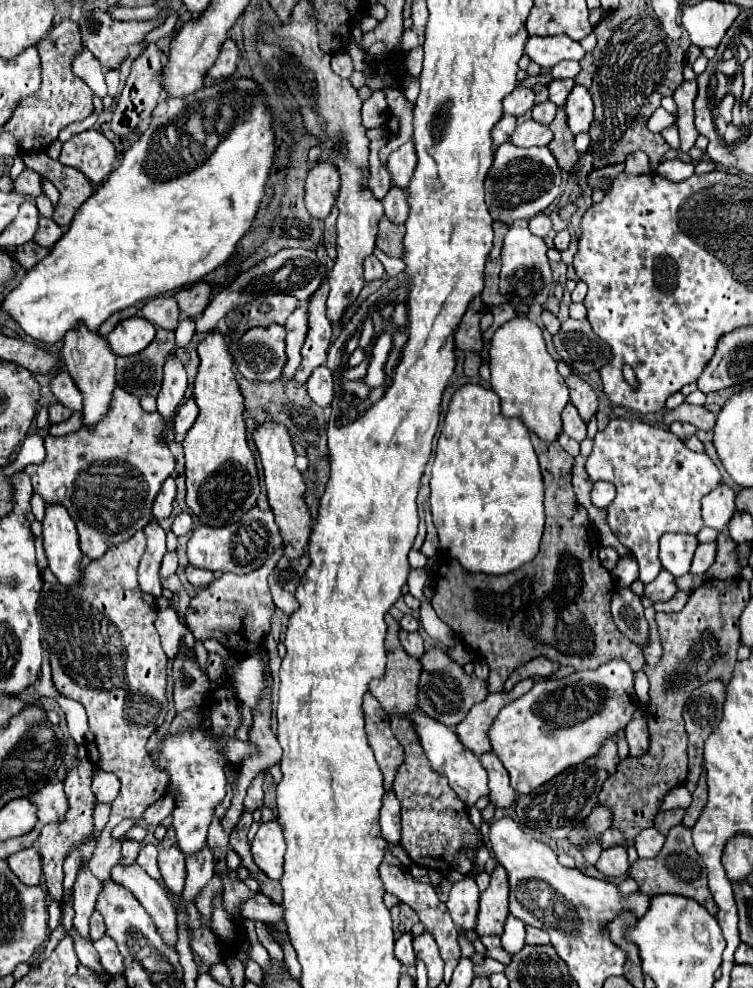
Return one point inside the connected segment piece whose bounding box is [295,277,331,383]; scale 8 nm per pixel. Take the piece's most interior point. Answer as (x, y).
(314, 351)

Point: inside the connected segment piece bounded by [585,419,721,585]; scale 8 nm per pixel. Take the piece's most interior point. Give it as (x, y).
(660, 483)

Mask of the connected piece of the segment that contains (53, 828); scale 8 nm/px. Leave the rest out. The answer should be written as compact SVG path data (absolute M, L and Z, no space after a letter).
M81 745L79 753L77 753L77 765L67 773L67 779L65 779L65 793L69 799L69 811L65 813L65 821L55 823L55 825L45 825L37 839L39 855L41 855L41 863L43 863L45 887L49 889L49 895L57 901L61 901L61 893L63 893L63 859L65 859L65 855L71 849L75 849L77 845L81 845L83 839L87 835L91 835L91 831L93 831L95 797L91 791L91 777L93 777L93 763L89 761L85 747Z

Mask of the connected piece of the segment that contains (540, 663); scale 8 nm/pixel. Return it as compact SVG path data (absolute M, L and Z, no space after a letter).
M537 657L537 659L521 665L521 667L517 669L517 673L519 673L519 677L523 677L523 679L525 679L525 677L551 677L553 673L557 673L559 667L561 667L561 665L557 665L555 661L549 661L549 659L545 659L545 657Z

